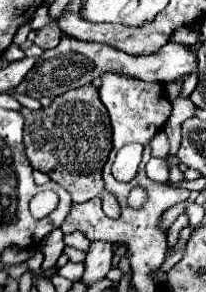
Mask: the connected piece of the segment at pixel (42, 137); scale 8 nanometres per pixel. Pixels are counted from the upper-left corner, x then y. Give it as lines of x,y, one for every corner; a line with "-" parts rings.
84,85
54,97
48,107
38,111
22,107
20,111
26,119
24,147
32,167
60,183
72,195
74,203
102,197
106,203
107,216
117,219
121,214
118,201
112,195
104,195
102,183
102,167
108,161
108,153
112,151
112,125
108,111
98,97
98,89
94,85

